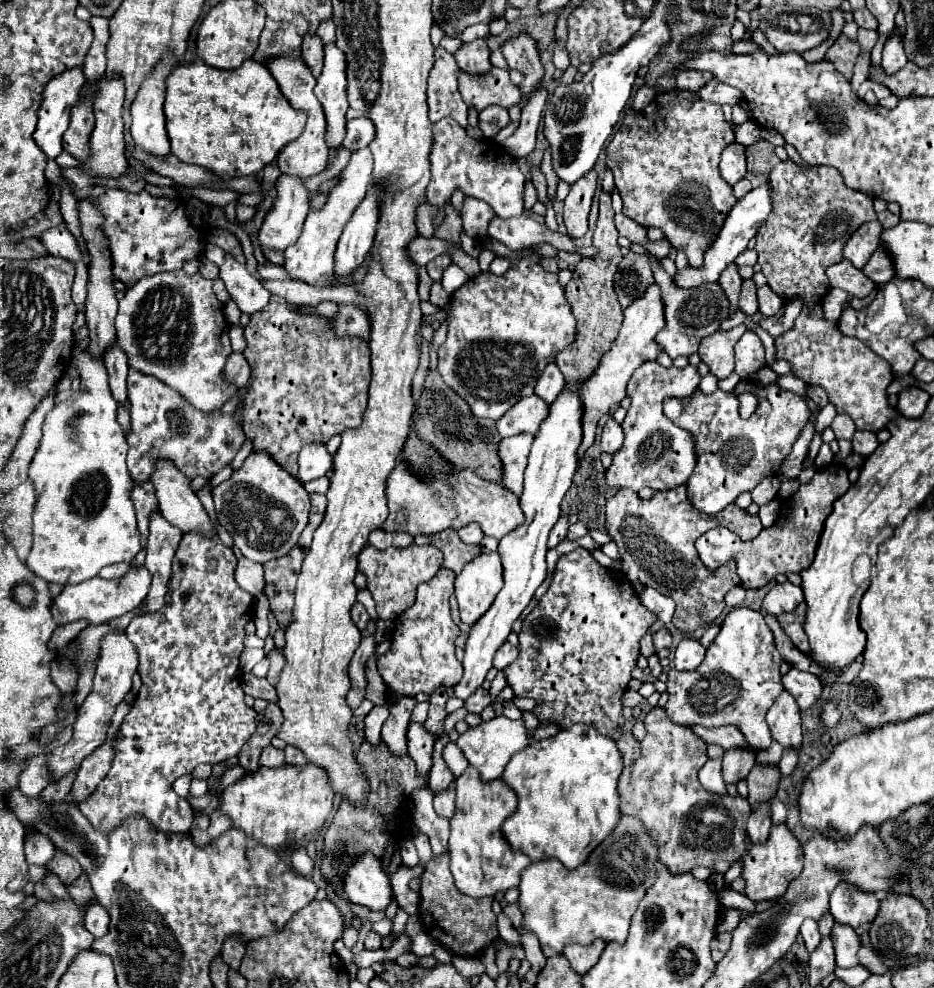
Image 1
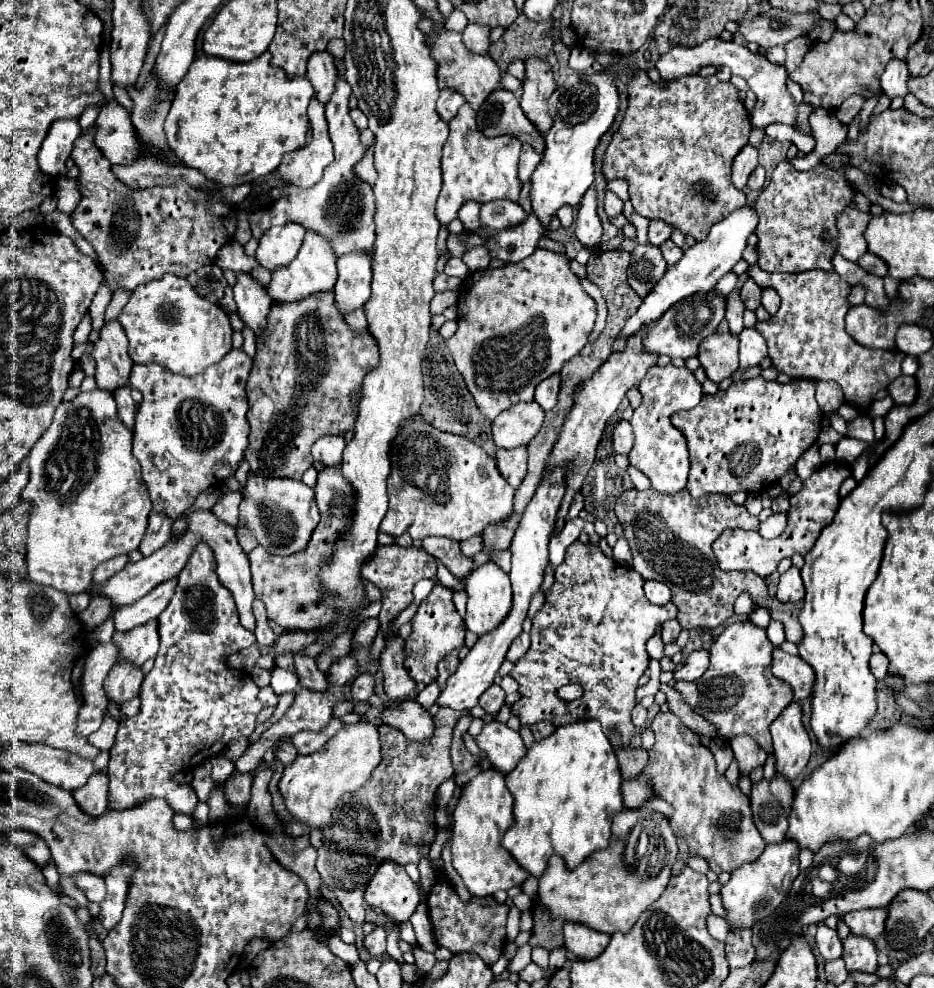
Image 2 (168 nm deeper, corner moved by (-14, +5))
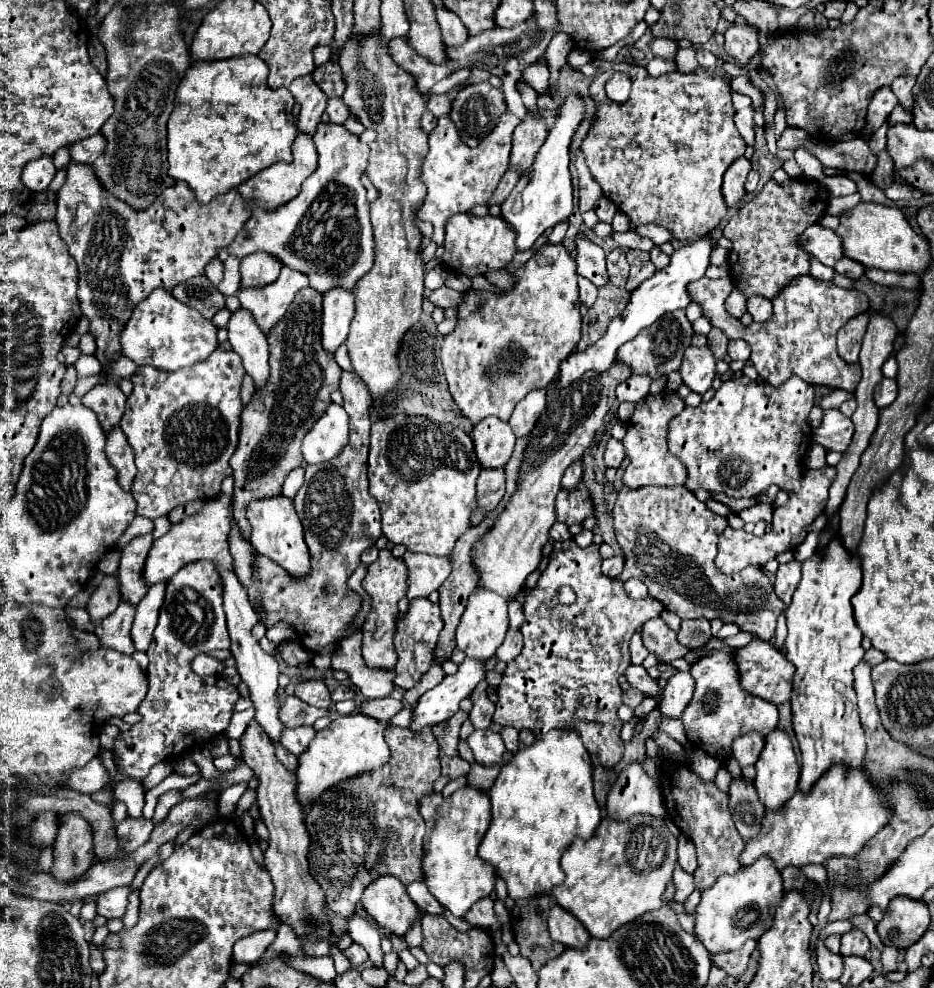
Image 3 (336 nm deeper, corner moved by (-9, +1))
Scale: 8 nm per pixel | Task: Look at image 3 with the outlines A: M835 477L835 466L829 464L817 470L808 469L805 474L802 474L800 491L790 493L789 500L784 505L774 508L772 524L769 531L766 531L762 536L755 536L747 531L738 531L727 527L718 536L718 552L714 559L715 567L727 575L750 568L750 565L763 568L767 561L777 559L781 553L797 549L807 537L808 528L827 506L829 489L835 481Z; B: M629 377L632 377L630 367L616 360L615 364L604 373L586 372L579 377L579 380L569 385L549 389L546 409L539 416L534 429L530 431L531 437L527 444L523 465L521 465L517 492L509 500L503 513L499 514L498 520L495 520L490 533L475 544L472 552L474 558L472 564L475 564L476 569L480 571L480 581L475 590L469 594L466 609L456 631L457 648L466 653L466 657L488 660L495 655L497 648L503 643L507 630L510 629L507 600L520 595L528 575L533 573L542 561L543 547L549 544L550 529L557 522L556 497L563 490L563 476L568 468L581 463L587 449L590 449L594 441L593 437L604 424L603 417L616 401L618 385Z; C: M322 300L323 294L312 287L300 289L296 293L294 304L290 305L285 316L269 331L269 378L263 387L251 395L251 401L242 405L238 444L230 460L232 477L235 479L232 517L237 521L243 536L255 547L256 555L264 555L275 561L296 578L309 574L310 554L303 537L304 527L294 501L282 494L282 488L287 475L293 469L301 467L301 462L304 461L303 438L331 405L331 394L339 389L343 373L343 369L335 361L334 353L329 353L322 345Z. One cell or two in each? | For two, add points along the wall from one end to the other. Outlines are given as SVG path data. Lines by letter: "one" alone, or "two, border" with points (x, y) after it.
A: one
B: two, border (478, 586), (493, 590), (506, 600)
C: two, border (281, 494), (255, 498), (245, 507), (250, 539)

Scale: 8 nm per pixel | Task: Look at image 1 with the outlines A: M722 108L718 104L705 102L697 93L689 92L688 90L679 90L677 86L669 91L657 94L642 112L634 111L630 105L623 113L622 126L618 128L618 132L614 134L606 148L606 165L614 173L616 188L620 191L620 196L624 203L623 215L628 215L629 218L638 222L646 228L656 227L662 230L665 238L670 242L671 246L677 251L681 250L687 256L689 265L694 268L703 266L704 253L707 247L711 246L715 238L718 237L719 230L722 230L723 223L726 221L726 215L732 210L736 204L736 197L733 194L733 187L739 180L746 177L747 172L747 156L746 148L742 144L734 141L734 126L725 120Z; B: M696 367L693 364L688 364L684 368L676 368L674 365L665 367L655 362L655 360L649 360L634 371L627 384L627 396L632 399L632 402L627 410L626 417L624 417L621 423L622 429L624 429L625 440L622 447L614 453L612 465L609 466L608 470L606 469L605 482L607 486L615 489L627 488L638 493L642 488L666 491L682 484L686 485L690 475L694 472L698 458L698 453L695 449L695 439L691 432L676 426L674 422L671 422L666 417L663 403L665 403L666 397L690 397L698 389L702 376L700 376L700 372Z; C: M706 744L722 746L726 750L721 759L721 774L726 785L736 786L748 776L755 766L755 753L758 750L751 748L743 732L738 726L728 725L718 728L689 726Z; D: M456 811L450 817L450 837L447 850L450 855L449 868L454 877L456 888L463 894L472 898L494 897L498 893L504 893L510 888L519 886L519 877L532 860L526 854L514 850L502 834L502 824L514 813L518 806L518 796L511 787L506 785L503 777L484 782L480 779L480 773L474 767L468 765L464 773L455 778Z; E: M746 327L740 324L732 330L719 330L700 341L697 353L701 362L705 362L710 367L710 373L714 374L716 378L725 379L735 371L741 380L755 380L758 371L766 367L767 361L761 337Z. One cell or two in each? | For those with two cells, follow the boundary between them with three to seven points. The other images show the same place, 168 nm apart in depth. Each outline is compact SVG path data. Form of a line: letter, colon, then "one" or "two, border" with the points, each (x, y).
A: two, border (734, 141), (721, 152), (718, 163), (721, 177), (732, 187)
B: one
C: two, border (726, 750), (728, 748), (740, 747), (754, 753)
D: one
E: two, border (747, 329), (733, 347), (735, 370)

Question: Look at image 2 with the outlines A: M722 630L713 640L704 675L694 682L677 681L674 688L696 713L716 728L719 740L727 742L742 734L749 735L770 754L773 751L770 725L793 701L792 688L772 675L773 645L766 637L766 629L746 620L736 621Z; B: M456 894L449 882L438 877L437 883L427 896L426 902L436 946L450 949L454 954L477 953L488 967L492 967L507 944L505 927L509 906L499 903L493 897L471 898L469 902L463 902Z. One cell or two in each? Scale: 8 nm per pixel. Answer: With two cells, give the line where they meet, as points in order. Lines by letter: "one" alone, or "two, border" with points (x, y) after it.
A: one
B: one

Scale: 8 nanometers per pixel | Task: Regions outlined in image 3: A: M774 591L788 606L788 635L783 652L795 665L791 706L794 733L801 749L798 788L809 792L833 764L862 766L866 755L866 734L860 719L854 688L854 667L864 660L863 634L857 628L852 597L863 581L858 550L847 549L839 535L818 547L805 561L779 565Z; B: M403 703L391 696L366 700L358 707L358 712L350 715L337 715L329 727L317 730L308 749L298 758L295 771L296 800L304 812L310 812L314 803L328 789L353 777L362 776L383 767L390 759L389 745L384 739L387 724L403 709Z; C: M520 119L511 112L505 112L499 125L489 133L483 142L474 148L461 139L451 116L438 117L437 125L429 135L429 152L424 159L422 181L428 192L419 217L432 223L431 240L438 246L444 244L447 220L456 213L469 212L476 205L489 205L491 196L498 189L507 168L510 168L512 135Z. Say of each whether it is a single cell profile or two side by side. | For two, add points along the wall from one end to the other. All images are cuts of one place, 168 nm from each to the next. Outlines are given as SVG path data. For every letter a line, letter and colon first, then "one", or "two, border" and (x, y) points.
A: two, border (802, 563), (800, 581), (791, 595), (789, 605)
B: two, border (358, 712), (360, 711), (377, 720), (388, 723)
C: one

